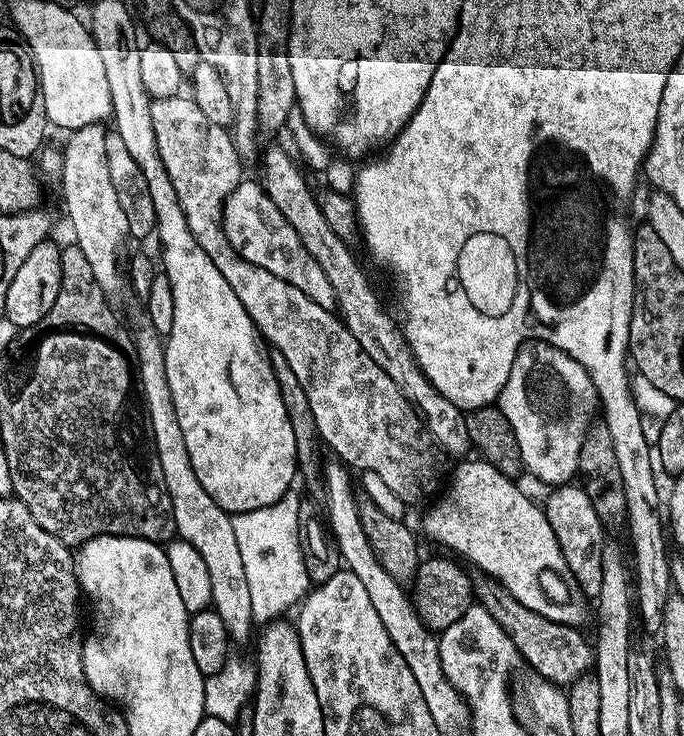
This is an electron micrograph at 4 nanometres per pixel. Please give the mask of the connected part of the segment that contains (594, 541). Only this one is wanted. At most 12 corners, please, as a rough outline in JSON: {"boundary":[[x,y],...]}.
{"boundary":[[576,482],[542,507],[585,594],[602,585],[606,529]]}

